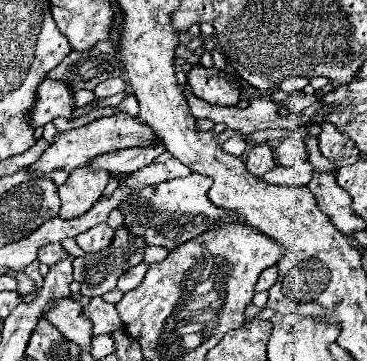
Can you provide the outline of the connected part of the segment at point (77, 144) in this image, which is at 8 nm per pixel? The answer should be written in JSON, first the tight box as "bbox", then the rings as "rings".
{"bbox":[27,113,159,175],"rings":[[[115,113],[111,117],[101,117],[97,121],[91,121],[83,127],[79,127],[79,129],[59,133],[55,137],[55,143],[41,155],[41,159],[37,163],[33,163],[31,167],[27,167],[27,169],[35,175],[49,175],[55,169],[73,171],[77,167],[85,167],[97,155],[127,149],[127,147],[141,147],[141,145],[157,143],[157,141],[159,139],[155,137],[153,129],[149,129],[149,125],[141,123],[139,117],[131,117],[127,113]]]}

